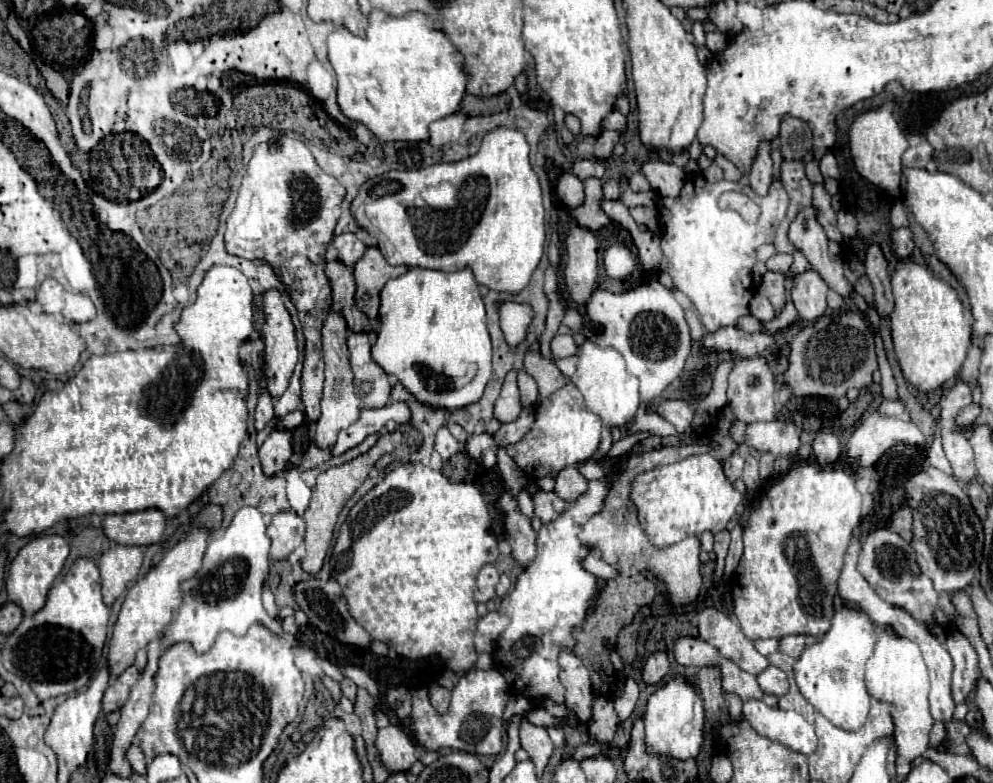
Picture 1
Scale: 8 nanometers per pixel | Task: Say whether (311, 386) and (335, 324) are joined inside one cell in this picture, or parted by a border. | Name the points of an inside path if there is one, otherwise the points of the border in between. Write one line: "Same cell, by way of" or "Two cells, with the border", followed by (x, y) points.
Two cells, with the border (317, 422), (321, 415), (321, 400), (325, 381), (325, 363), (321, 342), (322, 329), (328, 315), (333, 310)

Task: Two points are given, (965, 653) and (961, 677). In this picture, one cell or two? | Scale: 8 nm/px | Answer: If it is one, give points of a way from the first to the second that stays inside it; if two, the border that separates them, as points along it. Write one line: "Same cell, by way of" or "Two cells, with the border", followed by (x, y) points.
Same cell, by way of (958, 654)

